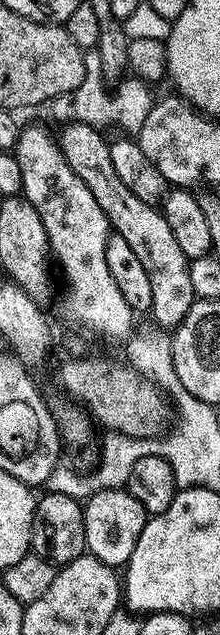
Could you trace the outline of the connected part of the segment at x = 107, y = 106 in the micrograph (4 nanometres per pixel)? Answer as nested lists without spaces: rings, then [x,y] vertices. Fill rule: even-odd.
[[[97,48],[83,52],[84,79],[80,87],[76,87],[73,93],[66,93],[63,97],[55,97],[49,102],[48,110],[61,123],[78,122],[91,125],[94,129],[109,131],[119,129],[122,135],[137,135],[140,127],[144,127],[144,119],[148,119],[148,111],[154,105],[155,94],[150,94],[151,86],[141,81],[134,75],[127,76],[117,84],[115,93],[109,93],[108,82],[102,78],[100,71],[100,55]]]

